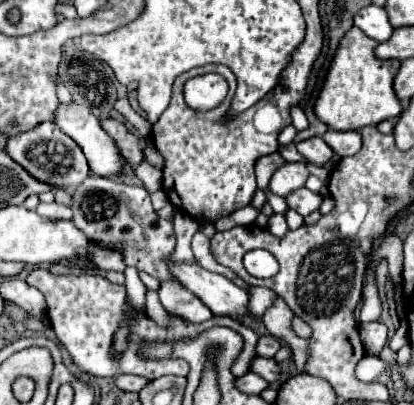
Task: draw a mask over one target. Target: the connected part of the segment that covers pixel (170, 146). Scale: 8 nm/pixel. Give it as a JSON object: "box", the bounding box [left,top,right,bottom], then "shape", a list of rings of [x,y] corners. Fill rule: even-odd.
{"box":[152,74,280,222],"shape":[[[180,74],[174,82],[174,98],[166,112],[160,116],[160,120],[152,126],[152,138],[154,144],[160,148],[160,152],[166,158],[164,166],[164,192],[174,204],[174,190],[180,198],[178,206],[180,210],[188,212],[194,218],[204,218],[208,222],[218,222],[224,216],[230,216],[234,210],[246,206],[252,202],[252,196],[256,192],[256,176],[254,176],[254,164],[260,156],[278,152],[278,134],[280,130],[272,134],[260,134],[256,132],[252,124],[252,116],[258,106],[252,106],[246,110],[246,114],[240,114],[232,122],[222,122],[224,114],[230,108],[230,98],[220,102],[220,106],[196,112],[184,102],[184,84],[190,78],[190,74]]]}

